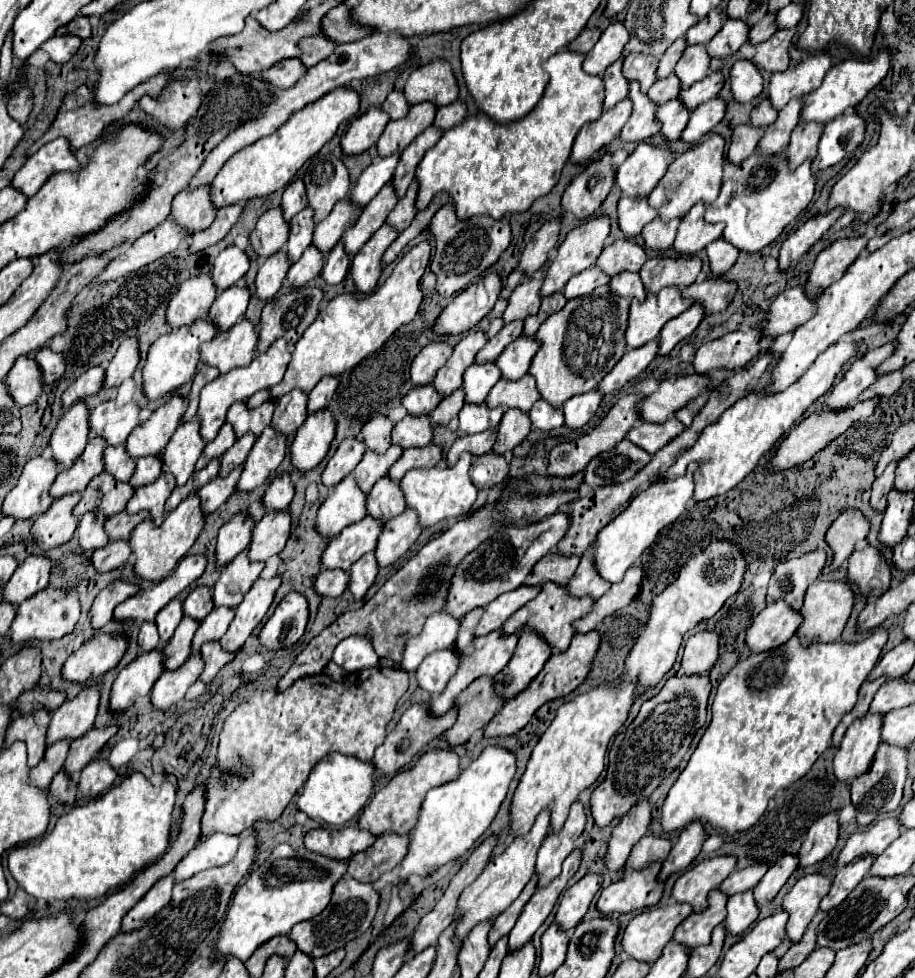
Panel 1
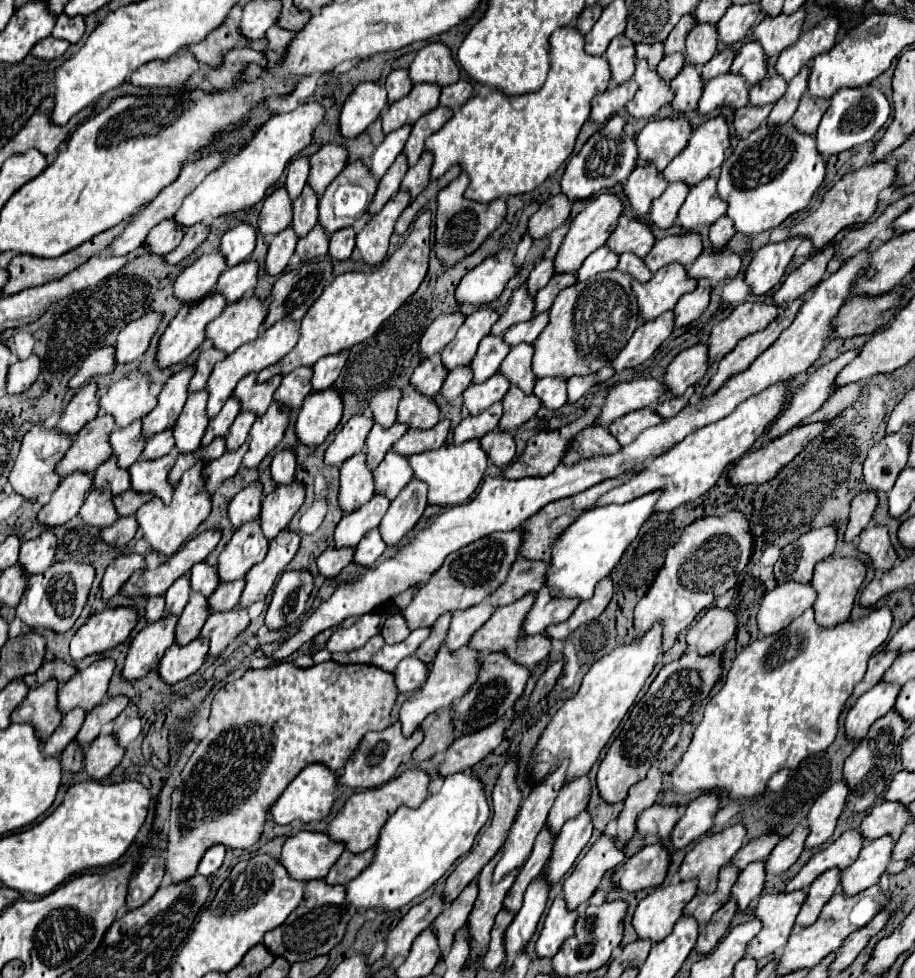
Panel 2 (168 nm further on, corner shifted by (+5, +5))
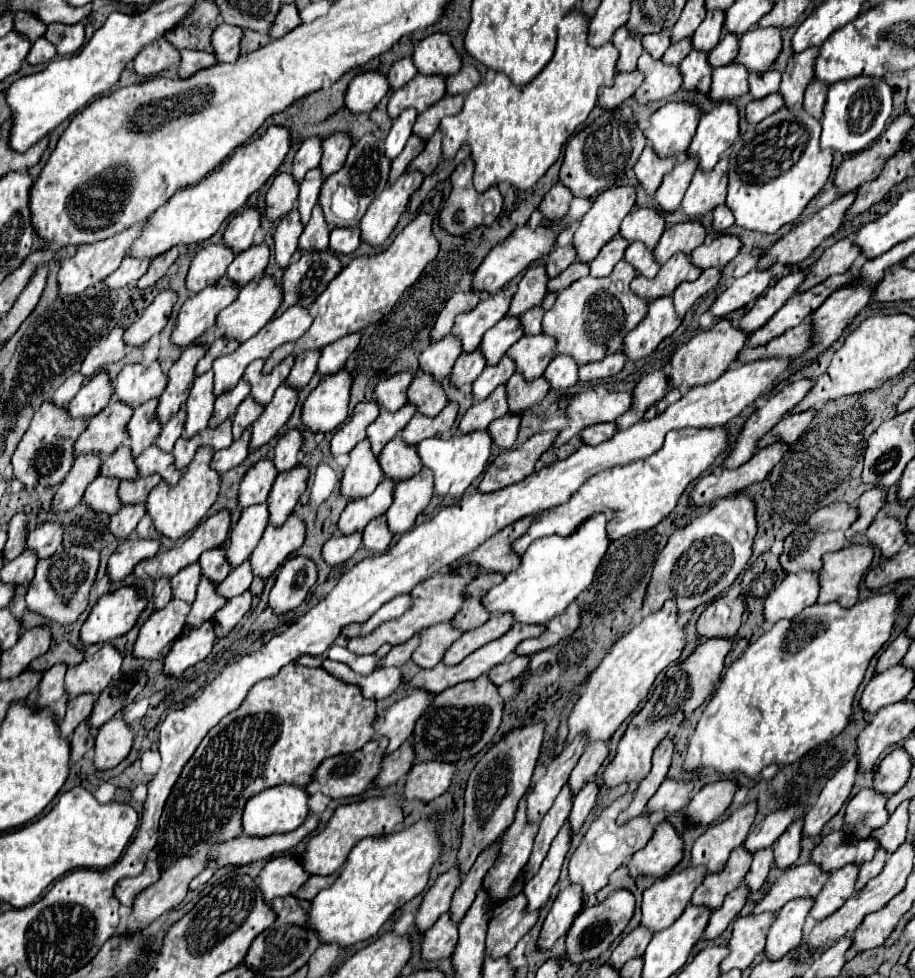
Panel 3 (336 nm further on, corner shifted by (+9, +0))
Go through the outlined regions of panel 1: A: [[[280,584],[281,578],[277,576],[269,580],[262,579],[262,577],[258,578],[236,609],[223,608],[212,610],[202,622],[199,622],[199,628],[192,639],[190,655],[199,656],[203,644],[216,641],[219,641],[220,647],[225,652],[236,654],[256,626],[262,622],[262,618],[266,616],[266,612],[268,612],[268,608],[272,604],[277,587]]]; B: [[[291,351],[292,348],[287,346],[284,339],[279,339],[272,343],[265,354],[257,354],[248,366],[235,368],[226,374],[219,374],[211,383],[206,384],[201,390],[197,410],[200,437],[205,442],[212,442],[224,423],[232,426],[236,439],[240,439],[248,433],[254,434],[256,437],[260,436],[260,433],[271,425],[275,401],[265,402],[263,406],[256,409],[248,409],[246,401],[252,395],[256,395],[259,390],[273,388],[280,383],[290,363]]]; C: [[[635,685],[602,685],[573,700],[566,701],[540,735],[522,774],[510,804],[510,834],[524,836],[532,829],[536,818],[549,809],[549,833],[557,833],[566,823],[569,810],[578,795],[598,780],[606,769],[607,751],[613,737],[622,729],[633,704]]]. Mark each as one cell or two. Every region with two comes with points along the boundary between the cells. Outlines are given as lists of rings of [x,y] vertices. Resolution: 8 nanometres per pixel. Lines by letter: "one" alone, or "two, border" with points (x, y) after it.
A: two, border (235, 609), (227, 630), (219, 641)
B: two, border (245, 403), (243, 401), (235, 402), (225, 413), (226, 422)
C: one

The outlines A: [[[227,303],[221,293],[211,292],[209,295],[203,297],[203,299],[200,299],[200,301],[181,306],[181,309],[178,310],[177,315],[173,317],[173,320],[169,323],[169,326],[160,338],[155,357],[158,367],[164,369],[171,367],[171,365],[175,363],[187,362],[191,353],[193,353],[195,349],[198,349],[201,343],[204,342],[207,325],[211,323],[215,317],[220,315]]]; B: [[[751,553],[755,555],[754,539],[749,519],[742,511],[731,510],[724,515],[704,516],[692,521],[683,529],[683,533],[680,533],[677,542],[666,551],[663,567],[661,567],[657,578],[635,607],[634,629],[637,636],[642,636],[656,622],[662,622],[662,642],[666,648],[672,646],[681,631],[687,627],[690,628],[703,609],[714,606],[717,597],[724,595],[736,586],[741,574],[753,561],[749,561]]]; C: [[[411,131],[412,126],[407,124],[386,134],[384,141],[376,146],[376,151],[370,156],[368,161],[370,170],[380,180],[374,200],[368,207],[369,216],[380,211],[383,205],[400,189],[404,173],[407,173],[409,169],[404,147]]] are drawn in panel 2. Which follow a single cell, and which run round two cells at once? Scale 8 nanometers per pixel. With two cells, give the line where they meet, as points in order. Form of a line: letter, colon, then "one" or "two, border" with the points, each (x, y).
A: one
B: one
C: two, border (403, 152), (394, 159), (380, 178)

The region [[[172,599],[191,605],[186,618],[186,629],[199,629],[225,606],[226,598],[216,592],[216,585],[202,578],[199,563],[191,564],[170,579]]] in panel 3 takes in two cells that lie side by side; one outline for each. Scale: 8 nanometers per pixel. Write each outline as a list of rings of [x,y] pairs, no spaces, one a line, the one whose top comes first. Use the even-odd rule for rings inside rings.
[[[199,563],[191,564],[170,579],[172,599],[183,600],[192,605],[195,601],[198,584],[201,580]]]
[[[201,578],[195,601],[192,602],[191,611],[186,618],[186,629],[199,629],[204,622],[211,620],[225,603],[226,598],[219,596],[216,585],[207,578]]]

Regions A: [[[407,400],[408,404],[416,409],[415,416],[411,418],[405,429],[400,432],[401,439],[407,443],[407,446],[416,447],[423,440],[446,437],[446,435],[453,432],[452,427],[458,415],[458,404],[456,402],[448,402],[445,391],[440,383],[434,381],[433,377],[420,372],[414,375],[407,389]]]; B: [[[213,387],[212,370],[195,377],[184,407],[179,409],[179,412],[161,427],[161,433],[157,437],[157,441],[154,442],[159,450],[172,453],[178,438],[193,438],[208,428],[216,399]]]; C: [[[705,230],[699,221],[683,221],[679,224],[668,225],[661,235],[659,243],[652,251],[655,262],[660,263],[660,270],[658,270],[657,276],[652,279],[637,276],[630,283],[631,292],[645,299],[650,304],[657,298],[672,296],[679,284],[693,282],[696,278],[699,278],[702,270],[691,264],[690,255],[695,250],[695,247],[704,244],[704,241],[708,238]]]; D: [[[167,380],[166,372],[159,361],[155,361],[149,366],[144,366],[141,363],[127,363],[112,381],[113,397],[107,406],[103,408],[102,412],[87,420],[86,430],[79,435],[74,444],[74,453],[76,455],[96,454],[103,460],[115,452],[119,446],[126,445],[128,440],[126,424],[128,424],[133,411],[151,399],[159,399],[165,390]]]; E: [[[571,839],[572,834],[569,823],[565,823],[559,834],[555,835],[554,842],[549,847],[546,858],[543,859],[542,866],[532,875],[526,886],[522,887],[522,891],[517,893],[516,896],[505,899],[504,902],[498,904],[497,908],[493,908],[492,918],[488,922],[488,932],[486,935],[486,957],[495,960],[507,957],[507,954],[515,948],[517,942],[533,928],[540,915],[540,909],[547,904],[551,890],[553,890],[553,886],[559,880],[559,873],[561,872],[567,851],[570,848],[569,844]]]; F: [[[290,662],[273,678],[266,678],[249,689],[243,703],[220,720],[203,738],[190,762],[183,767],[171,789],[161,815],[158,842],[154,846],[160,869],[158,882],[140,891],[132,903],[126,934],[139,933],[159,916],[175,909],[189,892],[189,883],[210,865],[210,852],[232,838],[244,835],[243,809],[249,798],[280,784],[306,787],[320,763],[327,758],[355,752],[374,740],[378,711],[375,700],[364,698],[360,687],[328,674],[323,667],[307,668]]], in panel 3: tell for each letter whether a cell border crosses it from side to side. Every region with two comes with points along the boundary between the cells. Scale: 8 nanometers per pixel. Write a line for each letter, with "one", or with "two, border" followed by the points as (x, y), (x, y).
A: two, border (448, 402), (433, 417), (416, 413)
B: two, border (183, 408), (185, 416), (183, 418), (182, 436)
C: two, border (689, 257), (684, 253), (677, 252), (660, 264)
D: two, border (113, 397), (125, 403), (132, 411)
E: two, border (520, 892), (526, 898), (525, 910), (527, 912), (538, 911)
F: one

